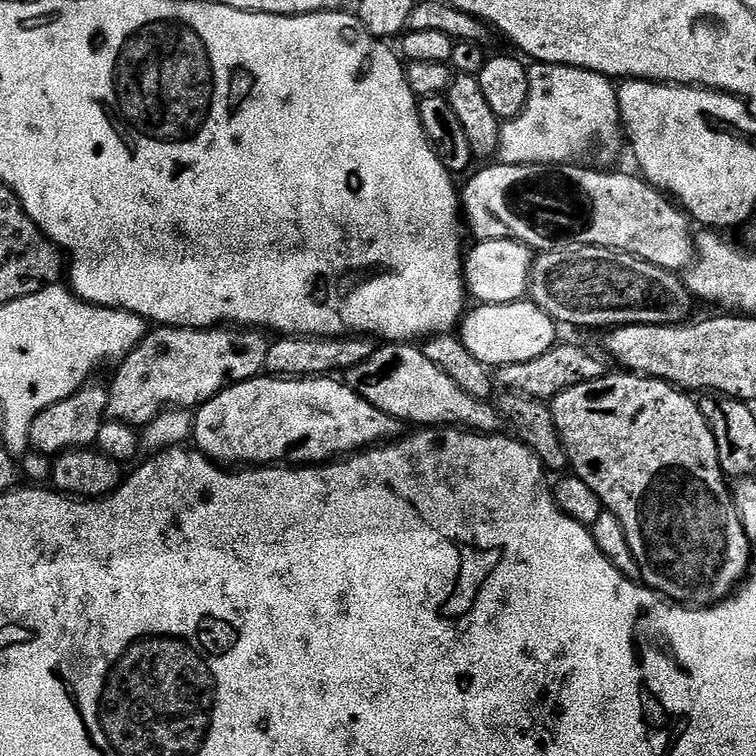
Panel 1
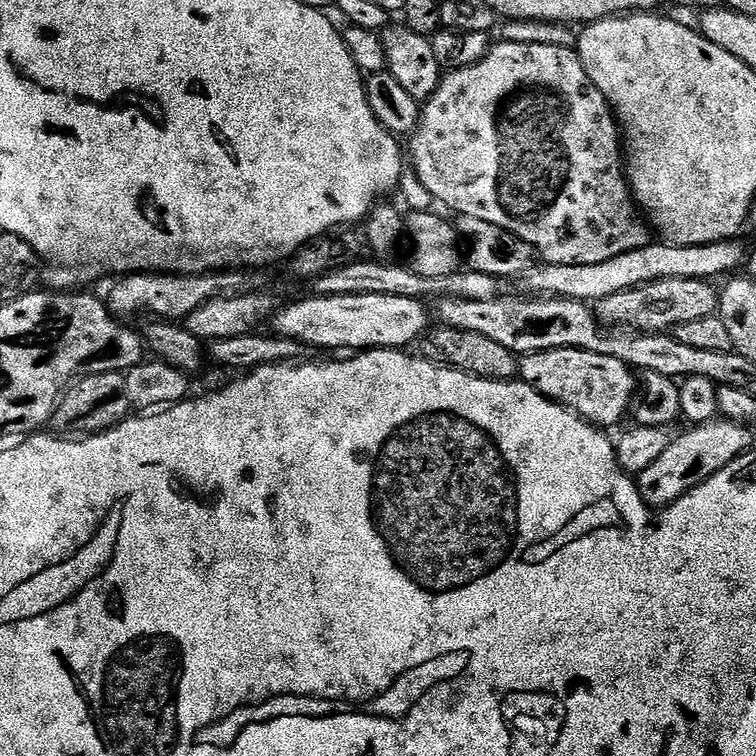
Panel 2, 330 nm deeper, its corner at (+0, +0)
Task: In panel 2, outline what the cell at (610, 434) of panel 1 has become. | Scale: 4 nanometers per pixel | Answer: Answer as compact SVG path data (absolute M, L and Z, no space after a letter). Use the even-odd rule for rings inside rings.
M559 348L527 353L519 361L518 376L547 400L569 408L576 415L601 429L609 430L628 412L632 395L637 395L638 380L633 369L618 358L594 354L581 348Z

